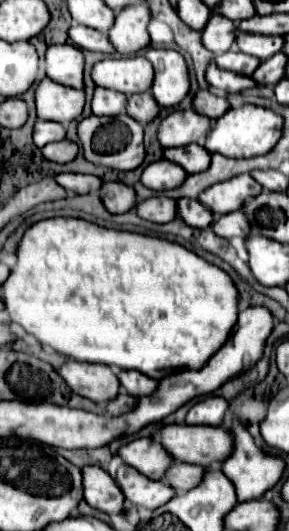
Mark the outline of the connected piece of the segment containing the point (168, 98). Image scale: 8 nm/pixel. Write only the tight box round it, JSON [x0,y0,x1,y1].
[144,49,188,107]

